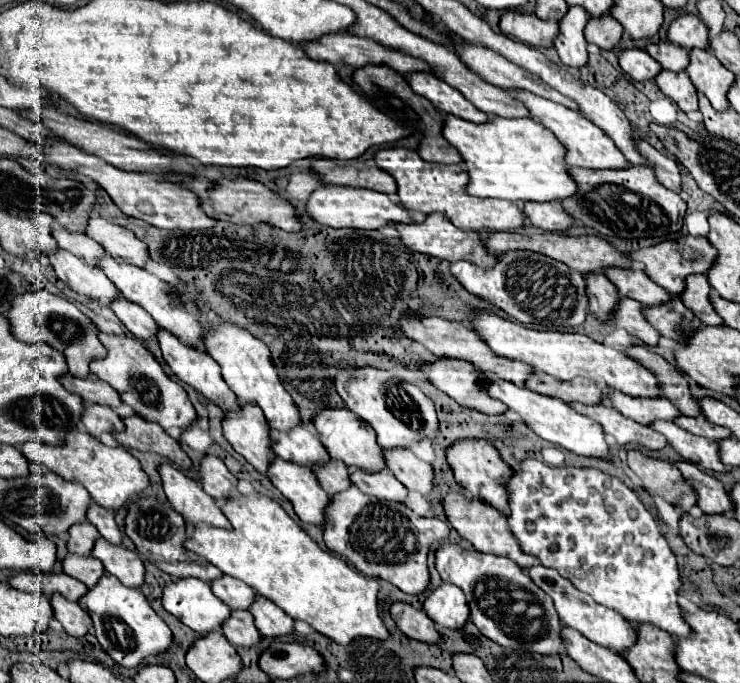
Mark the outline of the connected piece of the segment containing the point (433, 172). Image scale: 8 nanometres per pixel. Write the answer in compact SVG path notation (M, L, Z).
M389 148L379 150L375 154L375 164L389 172L397 180L397 194L401 198L401 204L407 210L419 210L423 214L439 212L447 216L453 224L457 224L463 230L491 230L491 232L511 232L525 226L525 212L521 204L515 202L503 202L493 198L475 198L467 194L469 174L463 164L429 164L425 162L417 152L411 152L407 148Z

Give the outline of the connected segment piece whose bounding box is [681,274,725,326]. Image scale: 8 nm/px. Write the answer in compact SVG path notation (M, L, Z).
M693 274L687 278L687 290L681 294L681 300L687 308L695 312L695 316L707 324L707 326L723 326L723 318L715 314L715 308L711 306L711 284L705 274Z

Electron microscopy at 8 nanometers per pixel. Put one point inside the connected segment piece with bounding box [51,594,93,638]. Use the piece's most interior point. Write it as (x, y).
(75, 620)

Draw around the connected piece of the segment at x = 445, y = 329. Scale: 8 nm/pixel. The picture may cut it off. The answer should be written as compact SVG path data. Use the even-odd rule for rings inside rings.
M403 318L401 322L401 330L405 332L405 336L409 336L415 342L421 342L431 354L435 354L437 358L455 358L455 360L467 360L475 366L479 366L479 370L483 374L487 374L489 378L495 380L507 380L513 382L517 386L525 386L527 378L533 374L533 368L527 366L525 362L519 360L509 360L503 356L497 356L487 344L485 340L471 328L467 328L461 322L449 322L443 318Z

